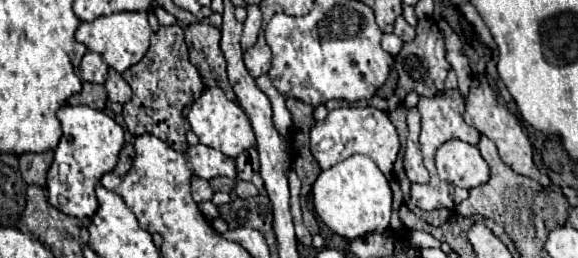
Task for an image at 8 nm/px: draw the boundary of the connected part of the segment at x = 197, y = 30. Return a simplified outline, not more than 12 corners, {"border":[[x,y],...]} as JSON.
{"border":[[207,23],[185,29],[189,57],[207,87],[221,87],[227,81],[219,29]]}

